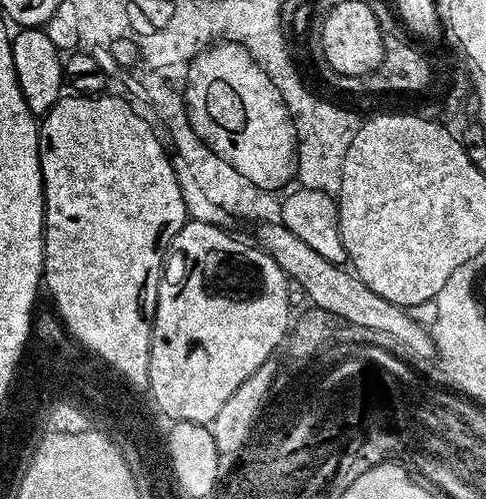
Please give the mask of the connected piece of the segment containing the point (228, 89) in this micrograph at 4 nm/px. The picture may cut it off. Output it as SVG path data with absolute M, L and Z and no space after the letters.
M223 40L199 53L188 72L186 104L188 122L202 130L204 137L210 138L212 145L228 156L228 161L233 161L238 169L244 169L245 175L258 179L258 183L264 185L286 179L286 171L292 167L292 139L296 128L278 87L274 87L270 75L262 71L260 64L244 50L243 45Z

